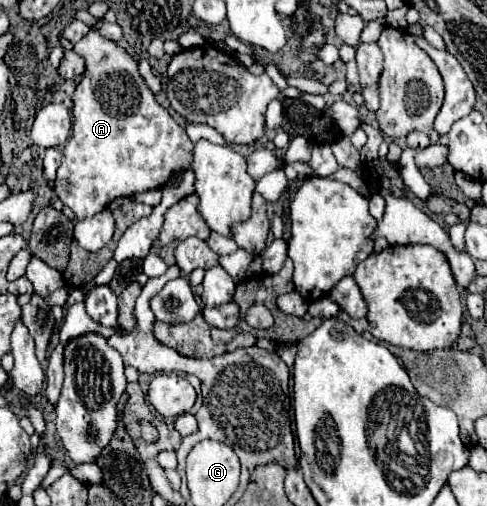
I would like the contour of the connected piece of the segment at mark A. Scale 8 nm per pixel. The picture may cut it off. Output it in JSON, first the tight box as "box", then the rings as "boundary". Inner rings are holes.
{"box":[55,31,193,219],"boundary":[[[89,31],[73,47],[85,59],[87,75],[73,93],[73,135],[63,149],[63,163],[57,171],[55,193],[77,219],[89,219],[109,207],[119,197],[131,197],[149,189],[163,187],[175,171],[191,167],[193,143],[185,129],[171,119],[171,115],[155,101],[151,89],[145,85],[137,71],[137,61],[127,55],[119,45]]]}

